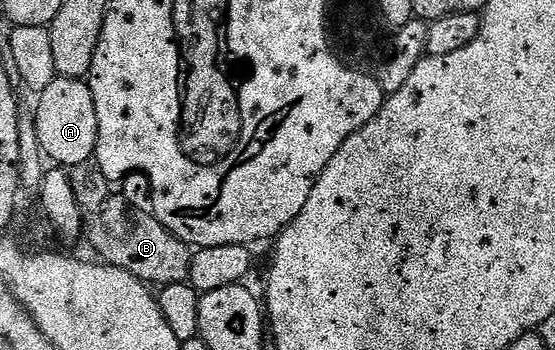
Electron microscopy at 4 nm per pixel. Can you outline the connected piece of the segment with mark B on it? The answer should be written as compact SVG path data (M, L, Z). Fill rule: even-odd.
M83 166L69 169L72 178L72 191L76 193L76 202L80 202L82 223L84 225L85 243L90 243L99 252L101 259L120 270L128 270L136 278L140 278L147 286L165 286L180 284L190 279L190 263L194 257L191 245L186 244L176 234L172 234L157 218L153 211L138 208L133 212L130 204L118 192L113 192L112 182L104 178L104 174L96 166Z

